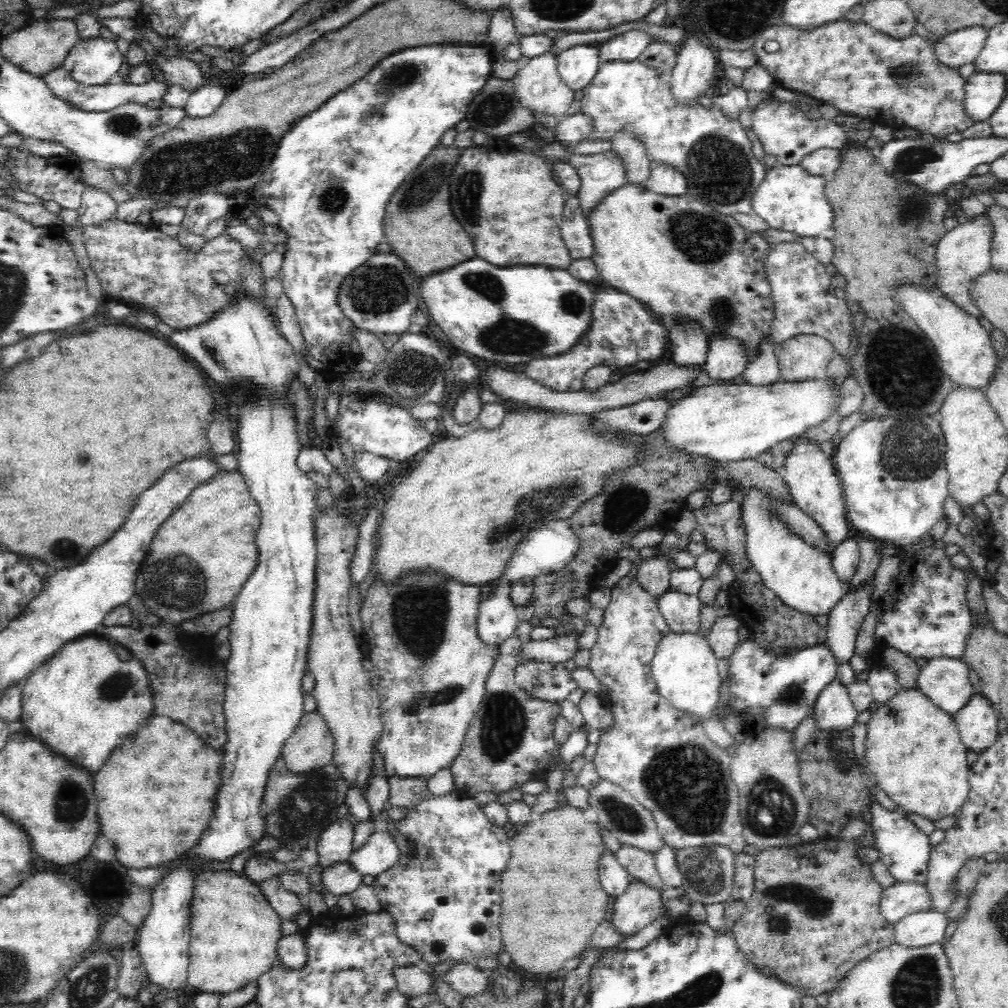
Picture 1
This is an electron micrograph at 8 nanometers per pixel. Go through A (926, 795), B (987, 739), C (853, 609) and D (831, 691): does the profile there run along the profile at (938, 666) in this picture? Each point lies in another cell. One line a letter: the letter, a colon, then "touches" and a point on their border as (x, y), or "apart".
A: touches (933, 702)
B: touches (964, 704)
C: apart
D: apart

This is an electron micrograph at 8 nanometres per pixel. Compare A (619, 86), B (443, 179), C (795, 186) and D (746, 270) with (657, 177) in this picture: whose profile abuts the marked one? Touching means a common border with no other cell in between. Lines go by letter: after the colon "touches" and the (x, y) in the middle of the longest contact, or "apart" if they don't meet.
A: touches (677, 170)
B: apart
C: apart
D: touches (663, 194)

